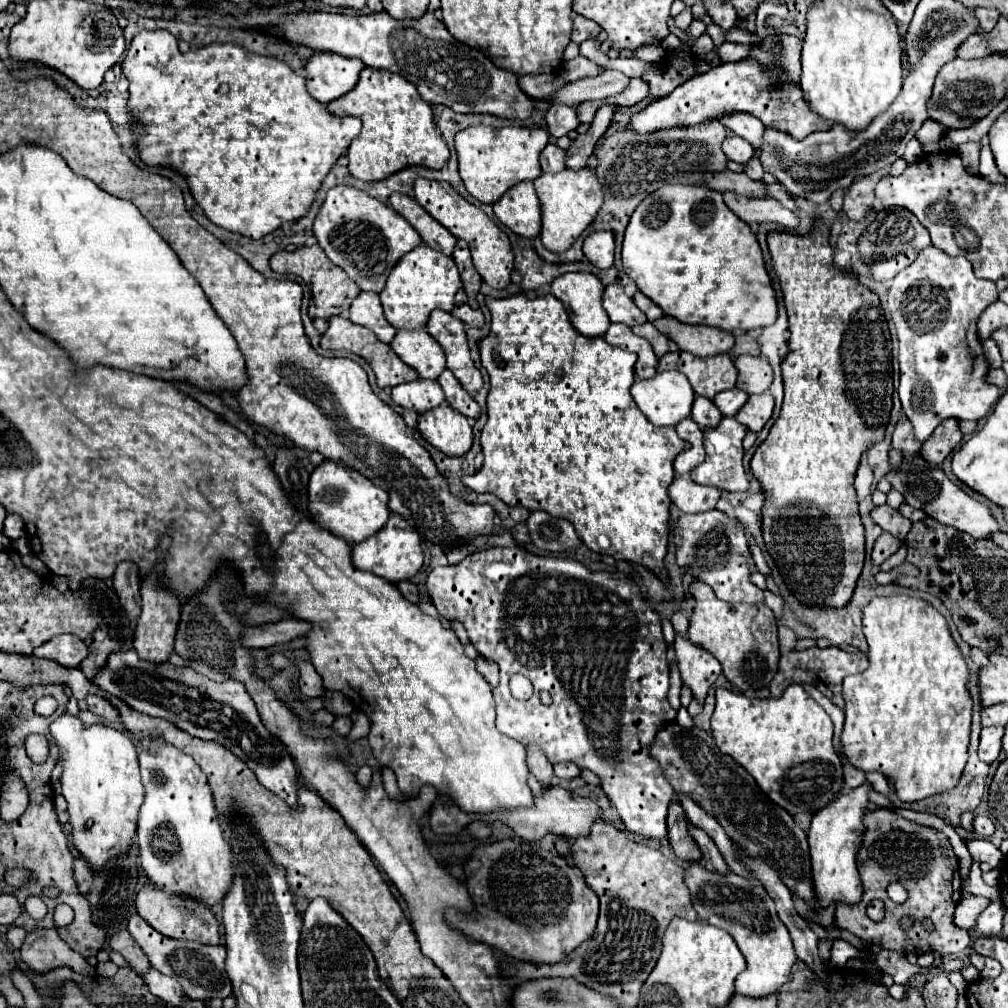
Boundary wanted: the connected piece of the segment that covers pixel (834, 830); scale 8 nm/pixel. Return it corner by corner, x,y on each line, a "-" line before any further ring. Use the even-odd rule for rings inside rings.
861,785
847,795
841,795
835,803
821,809
809,829
809,853
811,853
811,875
813,875
813,889
815,889
815,907
825,909
833,903
847,903
855,905
861,901
863,885
859,879
859,871
855,865
855,855
861,845
863,835
863,811
869,803
869,789
871,785

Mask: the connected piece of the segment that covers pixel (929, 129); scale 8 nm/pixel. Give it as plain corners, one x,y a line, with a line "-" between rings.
927,121
927,123
919,129
917,139
921,141
921,145
923,145
923,149
925,149
927,153
937,153
937,151
939,151
937,141
945,135
945,131
947,131
945,125
941,125
941,123
937,123
937,121

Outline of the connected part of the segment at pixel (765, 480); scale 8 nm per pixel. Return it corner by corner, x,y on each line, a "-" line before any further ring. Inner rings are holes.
815,219
809,235
793,235
793,233
771,231
767,235
767,243
769,243
769,251
771,251
771,257
773,257
775,273
777,273
779,283
781,283
785,309
787,309
787,315
789,315
791,337
787,341
787,347
789,347
787,357
781,361
783,383
785,383
783,407
781,407
781,413
779,413
775,425
769,431
769,437
757,447
757,451
751,459
753,475
757,477
757,481
763,487
763,493
765,493
765,505
763,505
763,511
761,511
763,537
765,537
765,543
769,547
769,553
775,557
775,563
777,563
787,587
791,589
791,593
801,603
805,603
809,607
841,607
841,605
849,603
849,599
853,595
853,589
855,589
855,583
859,579
859,573
863,569
863,559
865,559
865,533
863,533
861,517
857,513
857,495
855,495
855,487
853,487
855,471
857,471
859,459
867,451
867,447
871,443
877,443
877,441
883,439
885,427
889,423
889,413
891,413
891,407
893,407
893,401
891,401
891,395
893,395
891,335
889,335
887,319
885,319
885,313
881,309
877,293
871,291
869,287
861,285
855,273
837,269
833,265
833,247
829,245
829,227
821,219

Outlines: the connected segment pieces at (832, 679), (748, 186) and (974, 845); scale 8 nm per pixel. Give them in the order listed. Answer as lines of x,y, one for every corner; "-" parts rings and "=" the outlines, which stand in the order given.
809,647
805,651
789,651
789,653
783,653
781,655
781,661
779,661
779,671
777,675
773,677
771,685
769,685
769,691
773,697
781,697
783,691
793,685
793,683
809,683
813,685
815,689
819,689
835,707
839,709
845,709
845,701
843,701
843,695
841,695
841,683
847,675
851,673
861,673
865,671
869,665
869,659
865,653
861,651
855,651
855,653
847,653
839,647
829,647
829,649
821,649
821,647
=
721,171
721,173
709,173
705,175
705,185
715,191
735,191
743,195
765,195
765,185
761,181
751,181
743,173
733,171
=
973,839
973,841
967,841
967,849
973,857
973,863
989,863
991,867
999,867
1001,865
1001,859
1003,859
1003,853
987,839

